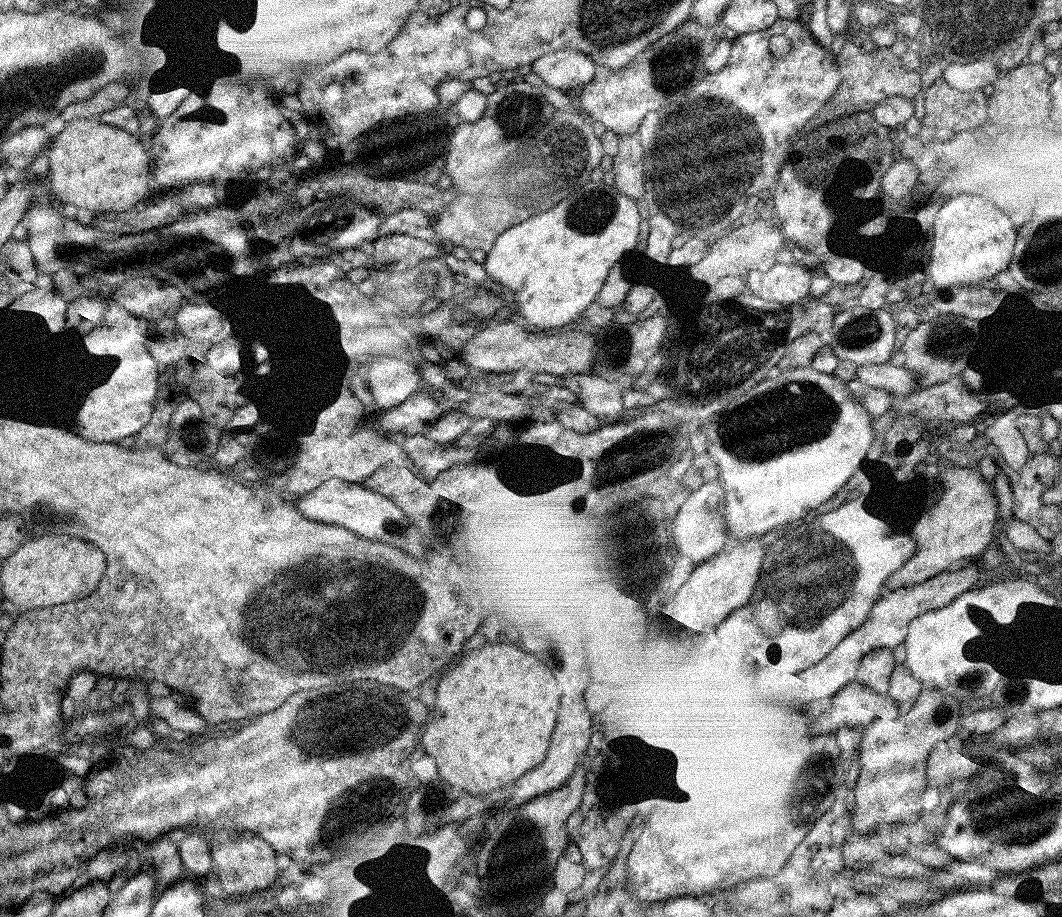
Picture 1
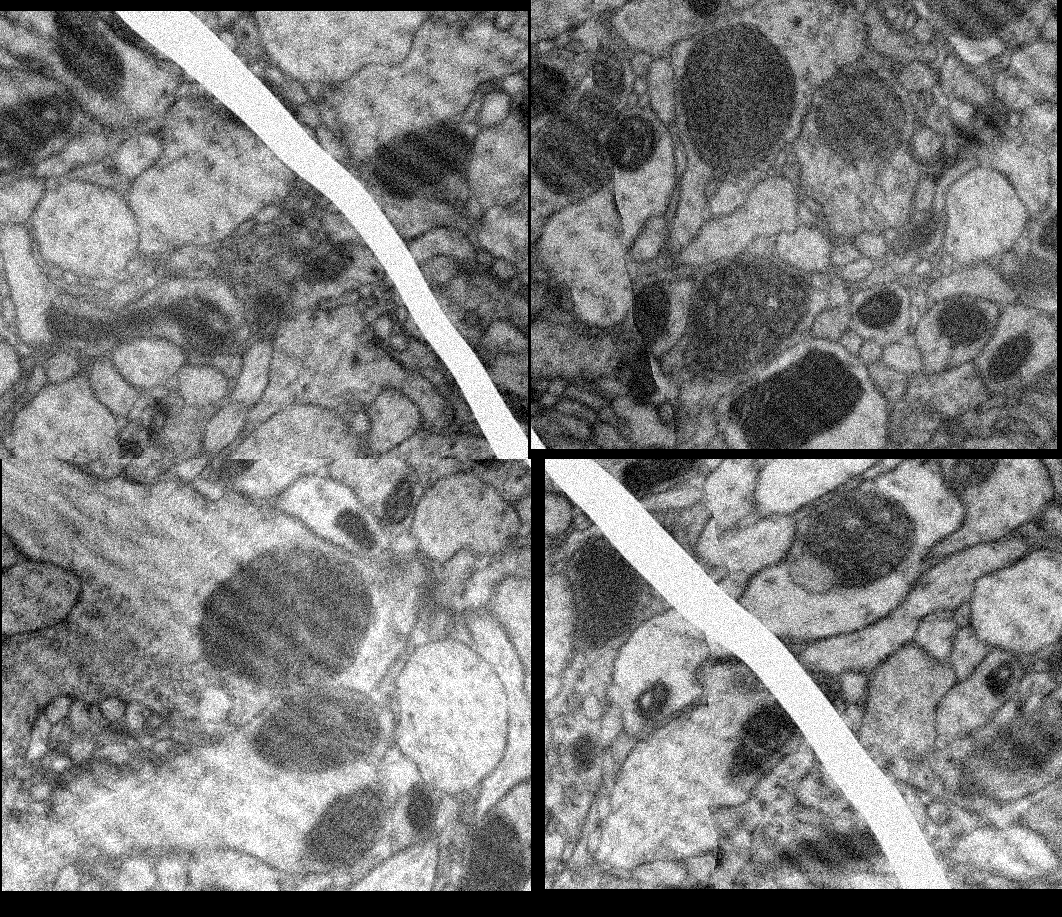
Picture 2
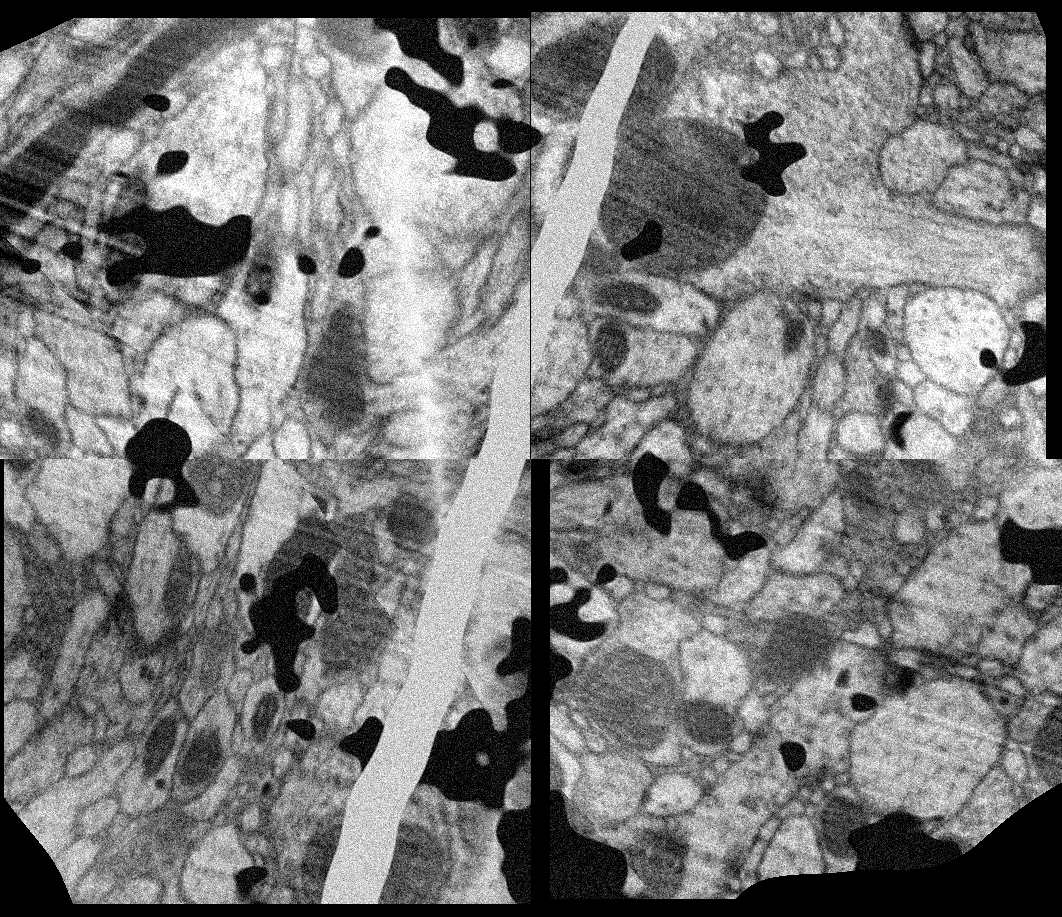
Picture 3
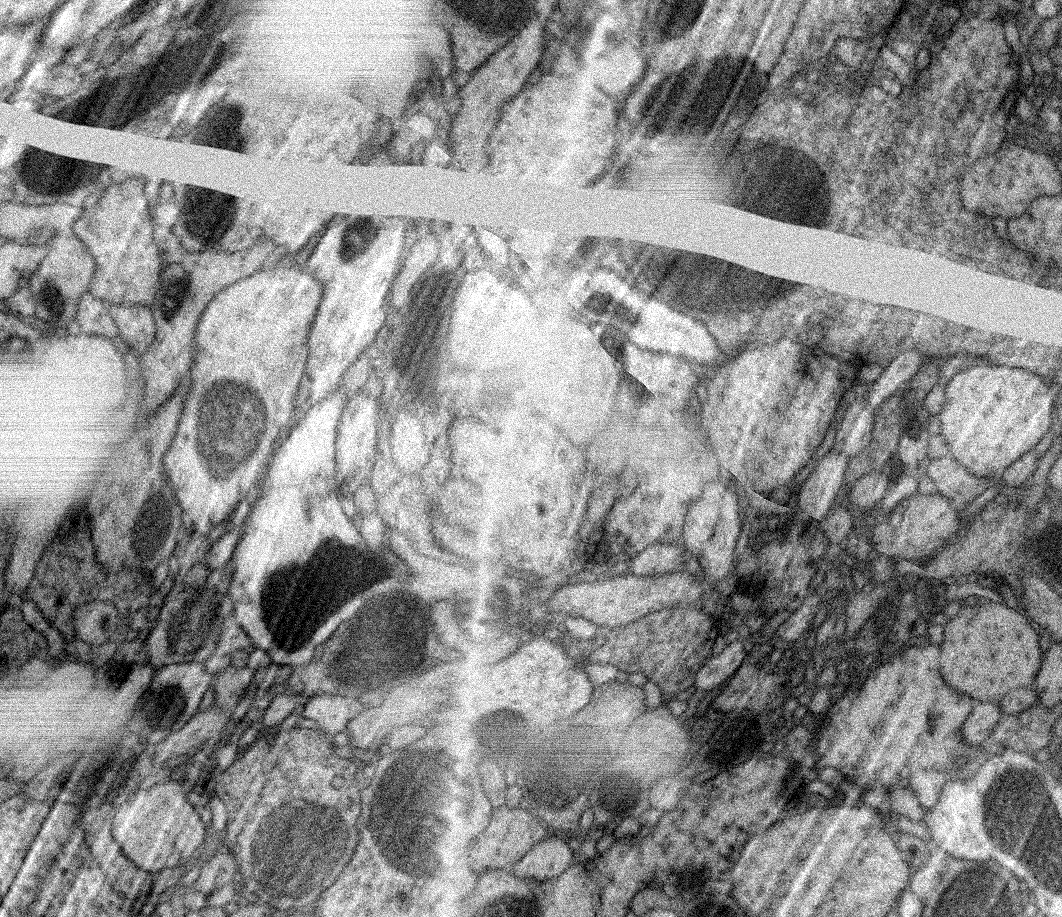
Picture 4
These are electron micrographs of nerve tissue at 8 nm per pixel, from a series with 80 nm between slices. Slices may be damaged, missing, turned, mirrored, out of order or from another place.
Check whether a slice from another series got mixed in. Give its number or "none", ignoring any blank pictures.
none

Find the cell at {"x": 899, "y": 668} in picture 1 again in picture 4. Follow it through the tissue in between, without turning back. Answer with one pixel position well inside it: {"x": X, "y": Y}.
{"x": 94, "y": 318}

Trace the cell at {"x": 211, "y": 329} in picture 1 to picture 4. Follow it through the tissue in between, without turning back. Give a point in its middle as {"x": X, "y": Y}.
{"x": 867, "y": 492}

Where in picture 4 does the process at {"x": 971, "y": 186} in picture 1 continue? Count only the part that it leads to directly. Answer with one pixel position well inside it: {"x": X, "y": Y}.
{"x": 131, "y": 882}

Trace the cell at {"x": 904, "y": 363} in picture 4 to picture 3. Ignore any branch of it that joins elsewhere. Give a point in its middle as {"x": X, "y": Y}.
{"x": 838, "y": 335}

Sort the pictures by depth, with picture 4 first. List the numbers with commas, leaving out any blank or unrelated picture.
4, 3, 2, 1

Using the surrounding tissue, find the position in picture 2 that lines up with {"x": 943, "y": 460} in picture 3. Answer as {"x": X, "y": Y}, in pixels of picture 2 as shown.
{"x": 172, "y": 317}

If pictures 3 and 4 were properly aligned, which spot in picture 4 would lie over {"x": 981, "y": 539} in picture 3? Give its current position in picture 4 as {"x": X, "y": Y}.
{"x": 923, "y": 664}

